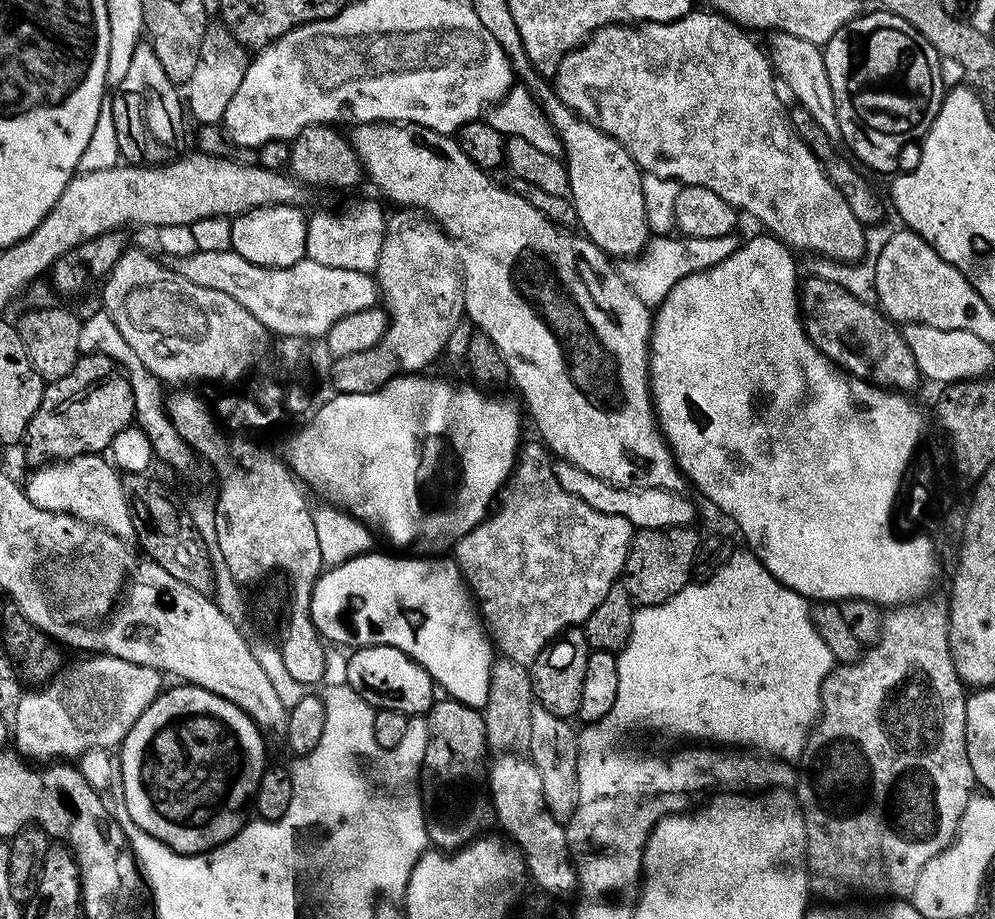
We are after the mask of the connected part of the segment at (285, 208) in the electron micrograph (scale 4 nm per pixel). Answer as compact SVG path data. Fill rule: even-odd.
M271 204L268 208L255 208L245 212L243 216L232 220L232 247L231 251L246 258L255 264L270 266L271 268L285 268L294 266L294 262L305 259L308 251L308 221L304 216L305 209L295 204Z

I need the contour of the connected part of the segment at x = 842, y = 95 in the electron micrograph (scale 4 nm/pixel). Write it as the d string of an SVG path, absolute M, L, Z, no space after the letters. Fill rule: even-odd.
M875 10L876 12L865 11L863 14L856 16L848 24L837 30L827 44L823 45L824 61L826 62L826 74L830 74L830 90L834 90L834 106L836 107L836 117L838 118L838 126L840 127L839 139L848 143L848 148L869 168L872 172L890 172L895 173L900 167L900 151L907 146L911 140L920 142L931 128L931 124L935 120L935 116L939 113L939 108L944 102L946 93L946 85L944 86L944 76L940 73L940 64L942 65L942 57L938 50L934 50L934 46L930 46L930 42L926 42L926 38L922 38L922 34L918 34L918 30L914 30L914 26L910 26L910 22L902 22L902 18L898 18L894 14L883 10Z

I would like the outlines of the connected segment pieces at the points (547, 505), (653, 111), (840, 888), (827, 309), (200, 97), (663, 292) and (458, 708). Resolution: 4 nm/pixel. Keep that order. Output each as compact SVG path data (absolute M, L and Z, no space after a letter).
M535 443L523 449L499 501L500 509L498 504L474 530L459 537L454 553L488 635L505 657L525 666L564 629L583 625L597 606L611 597L612 583L621 579L634 535L633 524L626 517L600 513L572 495L548 465L545 445Z
M693 10L682 18L670 22L654 22L653 24L637 24L629 26L626 24L607 24L593 32L590 39L583 46L567 52L560 59L559 66L554 73L554 91L560 97L560 101L570 106L583 120L589 120L593 126L600 131L610 134L622 147L634 158L634 162L640 167L640 171L650 175L657 175L659 178L674 179L681 186L702 186L706 190L714 190L718 198L722 198L741 213L749 212L760 224L765 224L767 231L776 239L784 241L789 248L809 248L821 257L838 260L846 264L855 264L866 256L868 237L866 228L860 224L854 216L846 198L836 188L834 181L829 176L829 169L824 161L812 152L807 142L796 133L791 124L789 109L778 100L774 92L776 76L772 67L772 61L764 52L751 40L749 33L741 28L739 24L733 23L727 17L712 10L699 12Z
M924 598L919 602L909 602L903 605L897 611L900 613L892 621L889 619L883 625L883 636L865 651L868 653L861 660L856 658L851 662L841 663L829 673L820 686L822 707L818 713L818 719L807 735L802 763L798 769L798 779L794 784L794 795L800 801L800 810L804 813L804 829L808 831L806 849L808 882L816 880L816 887L812 892L817 897L825 896L828 899L825 901L840 902L851 897L848 884L852 884L852 880L868 880L868 894L878 894L885 888L890 894L889 897L911 897L918 882L918 874L927 866L930 858L934 858L956 839L956 831L966 802L973 796L974 789L977 787L974 772L970 766L970 758L967 757L966 685L956 672L952 661L952 647L948 644L950 608L947 603L939 604L936 600L928 599Z
M812 274L809 275L809 280L802 284L800 293L800 306L802 309L802 319L804 322L804 333L808 335L808 341L816 347L826 359L831 360L837 368L845 371L850 376L856 376L860 380L866 380L870 384L877 384L880 388L899 390L905 394L911 393L911 388L916 388L922 384L922 375L918 370L918 366L914 362L914 354L910 354L910 346L906 346L901 329L897 327L893 321L889 320L883 312L880 311L876 304L867 304L858 298L854 298L854 294L850 294L850 290L846 290L842 286L838 286L838 282L830 282L826 278Z
M216 22L209 27L206 38L202 42L202 54L194 74L186 85L186 108L200 124L219 125L226 114L226 106L230 106L230 98L242 86L244 69L248 66L249 53L244 45L238 43L223 23Z
M683 234L656 236L649 239L648 245L639 256L629 259L619 265L618 271L638 298L650 310L659 308L660 304L682 278L698 274L702 270L710 270L718 266L730 254L734 254L740 247L742 240L736 234L722 234L722 238L694 238Z
M451 698L443 699L437 699L426 713L428 745L418 773L418 795L420 805L424 808L424 827L428 829L429 841L440 850L459 850L477 839L481 835L480 827L490 820L490 797L486 787L484 760L484 755L489 755L490 749L481 709L471 708Z

